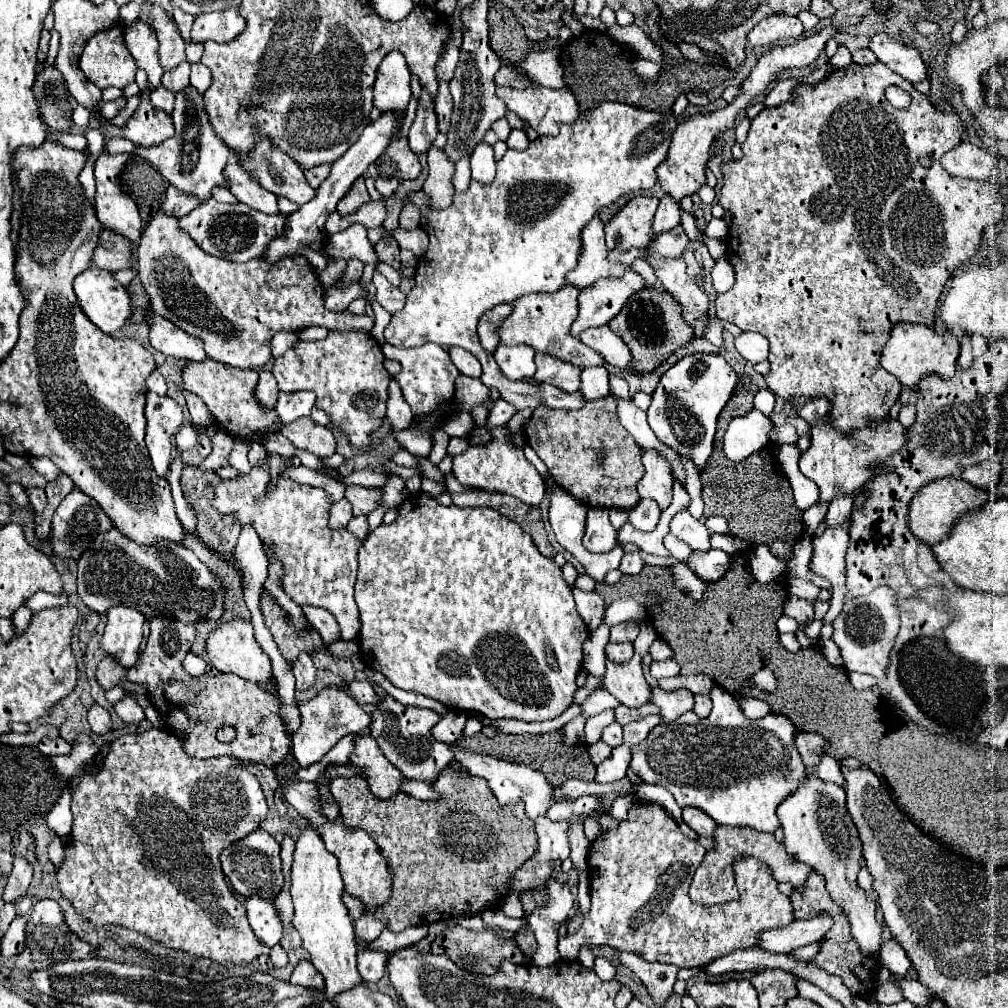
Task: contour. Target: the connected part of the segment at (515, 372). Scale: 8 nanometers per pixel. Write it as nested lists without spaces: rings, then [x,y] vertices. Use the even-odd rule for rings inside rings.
[[[498,346],[494,352],[494,360],[500,366],[500,372],[508,380],[532,378],[536,372],[534,366],[534,350],[528,346]]]

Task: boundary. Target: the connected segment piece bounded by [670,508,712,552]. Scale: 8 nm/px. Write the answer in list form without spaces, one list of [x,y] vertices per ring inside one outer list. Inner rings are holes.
[[[684,508],[682,512],[674,514],[672,524],[670,524],[670,532],[674,536],[678,536],[680,540],[688,542],[692,546],[692,550],[700,550],[700,552],[708,552],[710,546],[710,536],[712,532],[696,518],[690,516],[688,508]]]

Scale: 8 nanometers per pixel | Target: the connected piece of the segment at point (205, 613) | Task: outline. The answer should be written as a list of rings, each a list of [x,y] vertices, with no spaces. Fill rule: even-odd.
[[[116,528],[99,534],[82,554],[78,562],[78,596],[98,614],[106,614],[112,606],[130,606],[146,618],[162,616],[186,624],[200,620],[216,622],[224,614],[222,582],[192,550],[172,542],[140,546]]]

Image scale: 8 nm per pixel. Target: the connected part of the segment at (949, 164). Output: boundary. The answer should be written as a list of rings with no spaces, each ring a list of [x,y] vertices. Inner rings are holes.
[[[962,142],[952,152],[946,152],[940,158],[940,164],[948,168],[954,176],[962,176],[962,178],[996,182],[996,174],[998,174],[996,156],[970,142]]]

